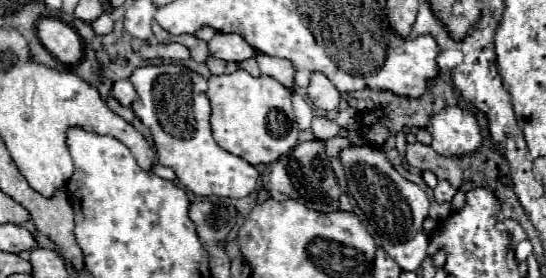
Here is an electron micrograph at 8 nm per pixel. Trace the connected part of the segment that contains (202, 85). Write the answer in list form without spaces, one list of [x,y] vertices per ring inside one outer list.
[[[159,64],[137,68],[129,80],[137,90],[137,100],[131,108],[135,116],[151,130],[159,164],[173,168],[179,182],[189,192],[197,196],[243,198],[255,190],[259,178],[255,166],[225,152],[213,140],[209,124],[211,106],[207,98],[207,80],[203,76],[177,64]]]

